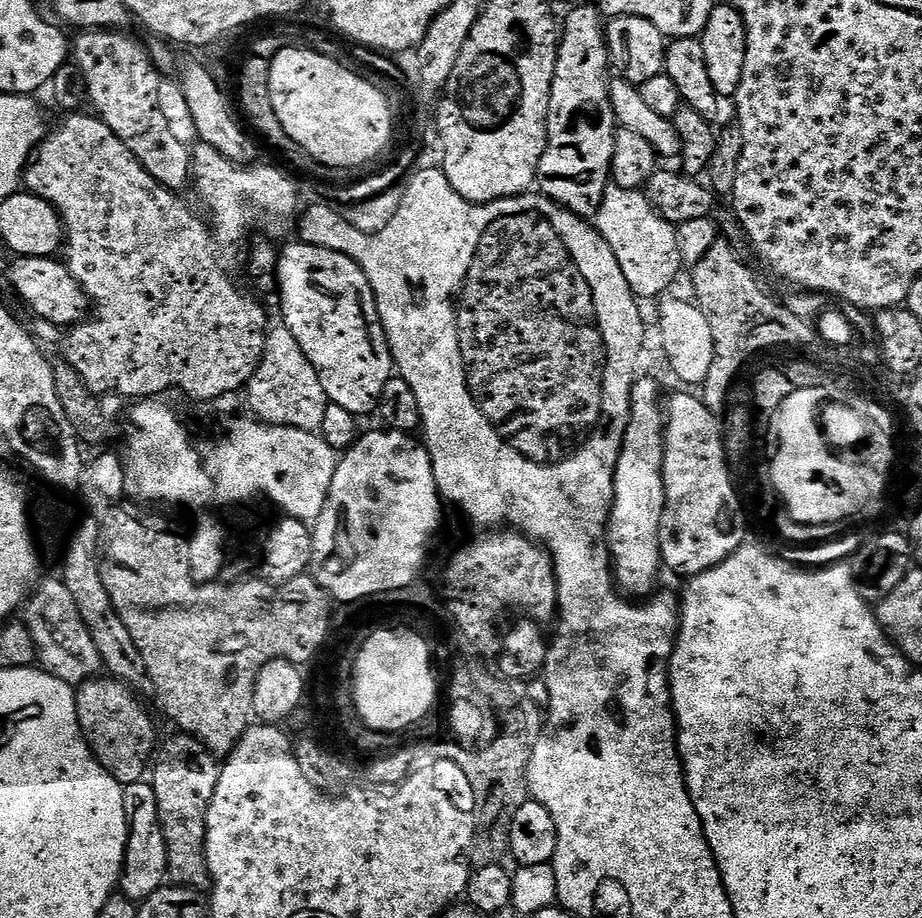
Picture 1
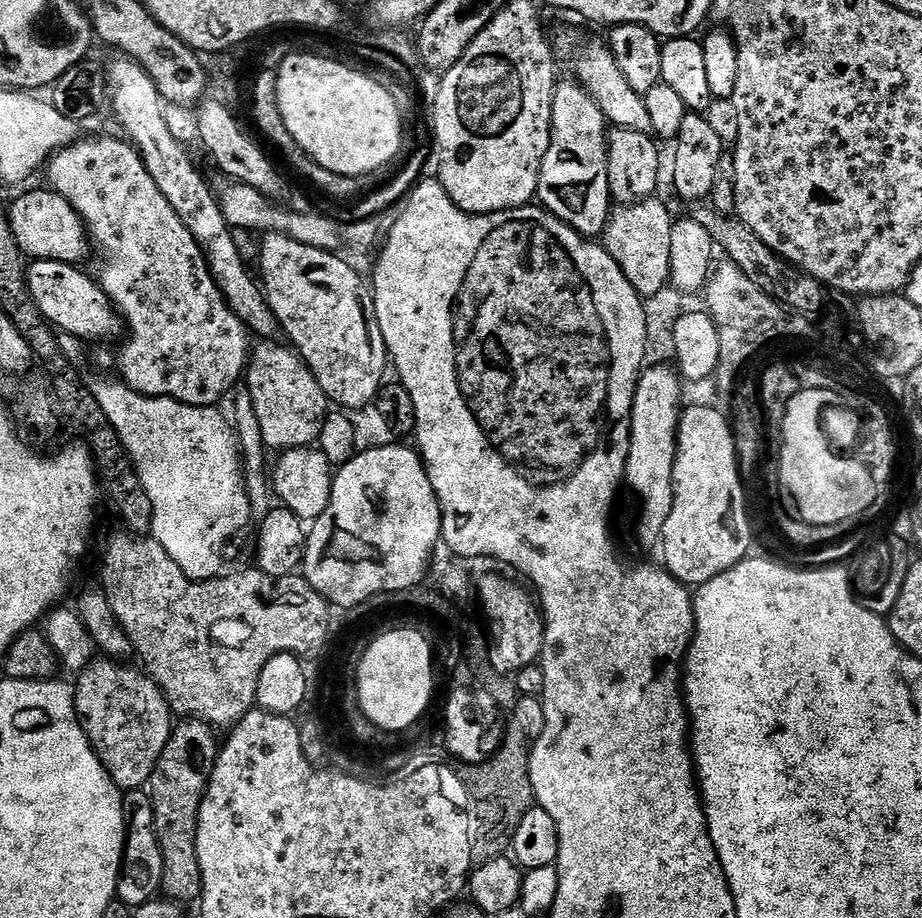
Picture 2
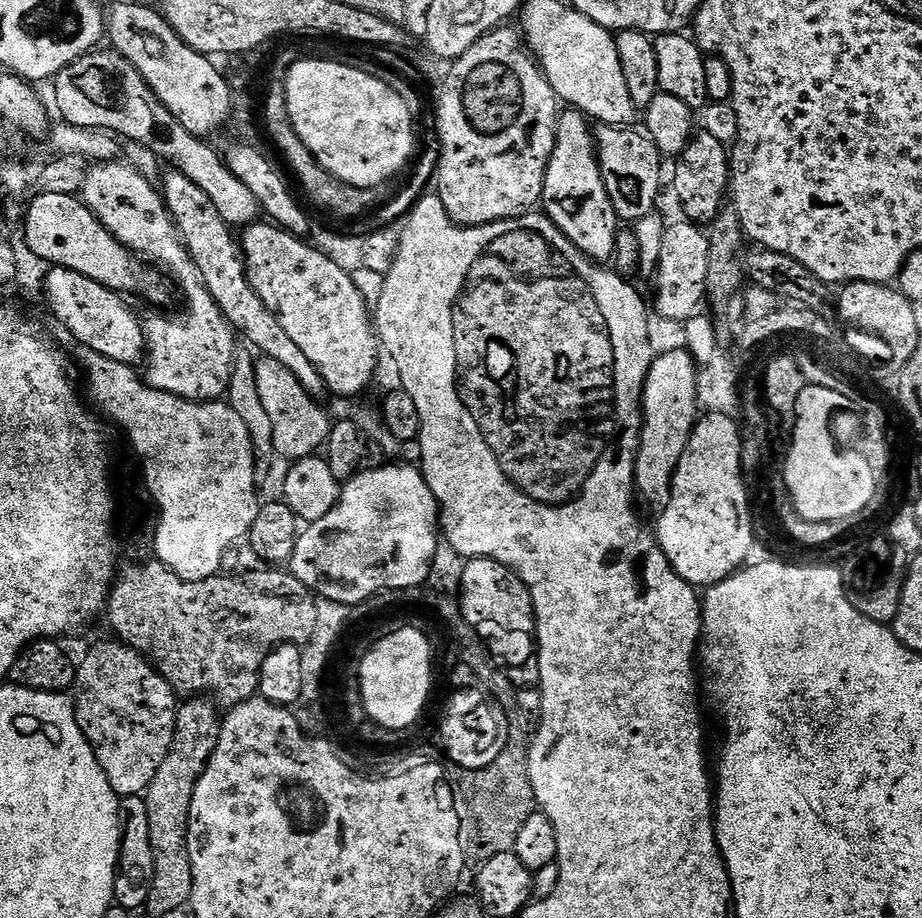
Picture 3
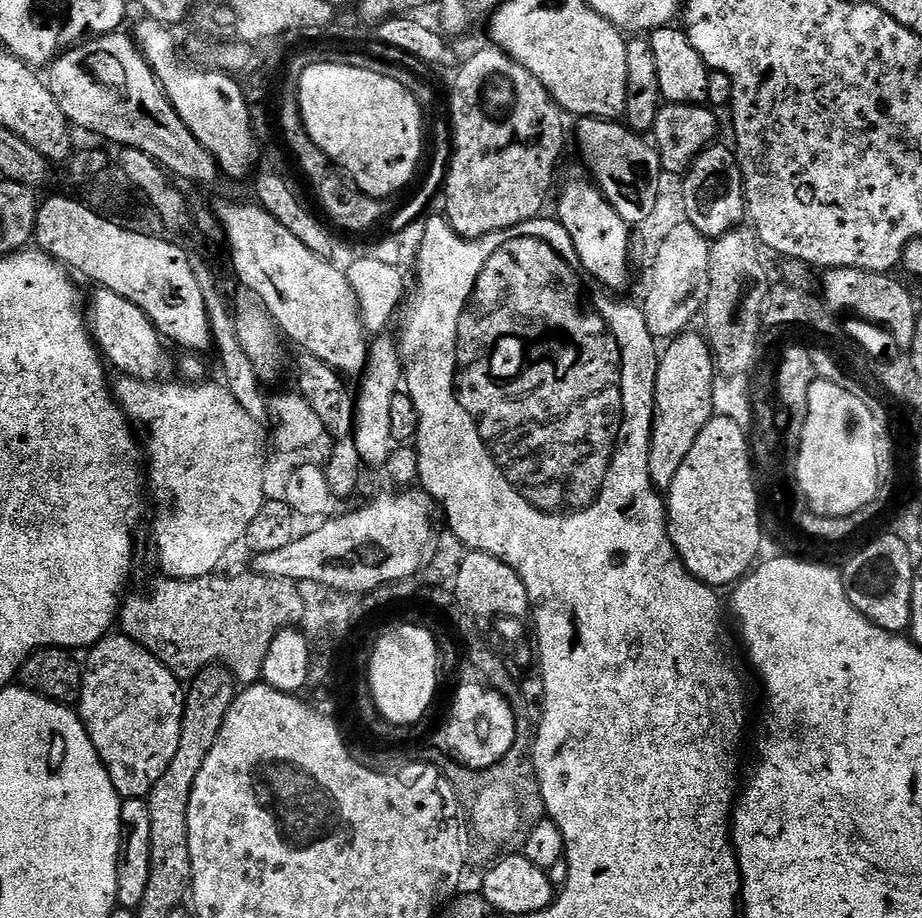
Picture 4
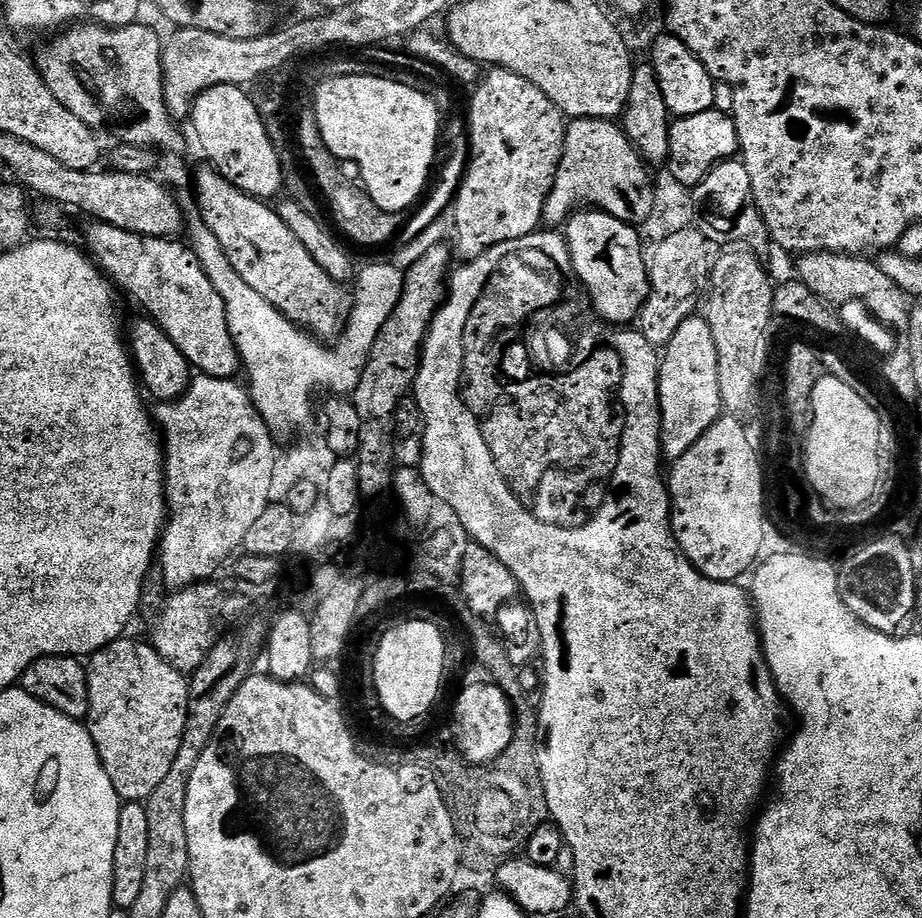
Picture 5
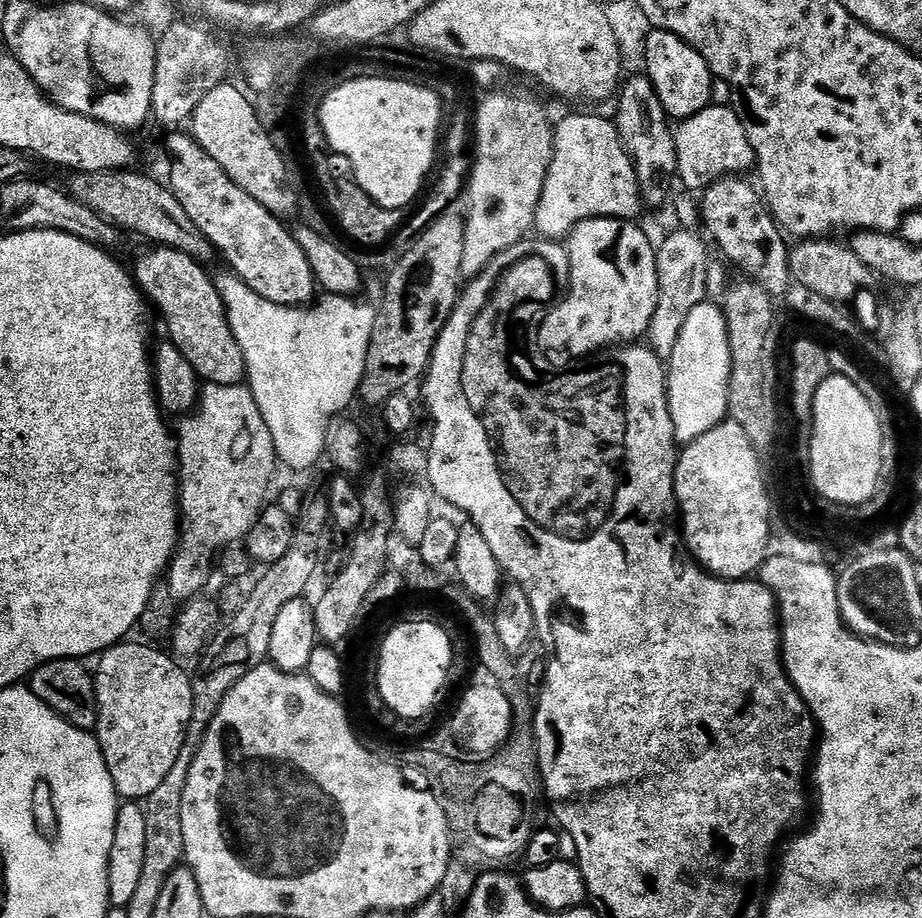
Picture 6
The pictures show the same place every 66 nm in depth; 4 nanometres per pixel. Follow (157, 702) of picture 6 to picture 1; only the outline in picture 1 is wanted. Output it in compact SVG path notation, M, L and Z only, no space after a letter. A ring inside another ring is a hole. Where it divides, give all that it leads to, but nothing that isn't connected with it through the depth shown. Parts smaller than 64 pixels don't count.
M113 678L102 679L87 680L76 688L80 729L84 731L92 755L118 783L141 783L158 748L156 724L148 713L149 705L127 685Z

